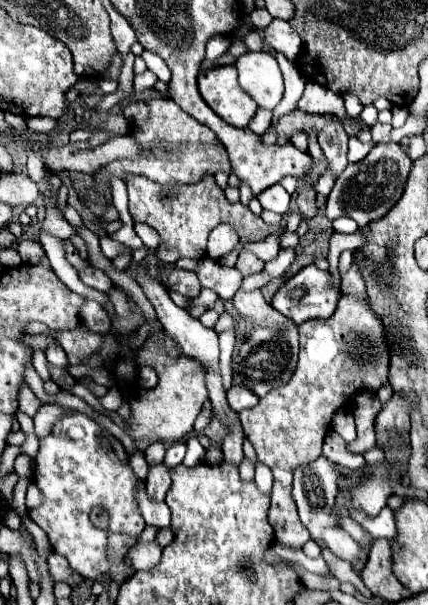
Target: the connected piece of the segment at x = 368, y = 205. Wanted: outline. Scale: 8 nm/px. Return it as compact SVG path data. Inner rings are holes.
M398 143L374 145L362 161L350 163L346 167L346 171L338 177L332 193L328 195L326 217L330 221L334 221L342 215L348 215L360 227L384 217L396 205L396 201L402 197L410 167L412 167L412 159L406 155L406 151Z

